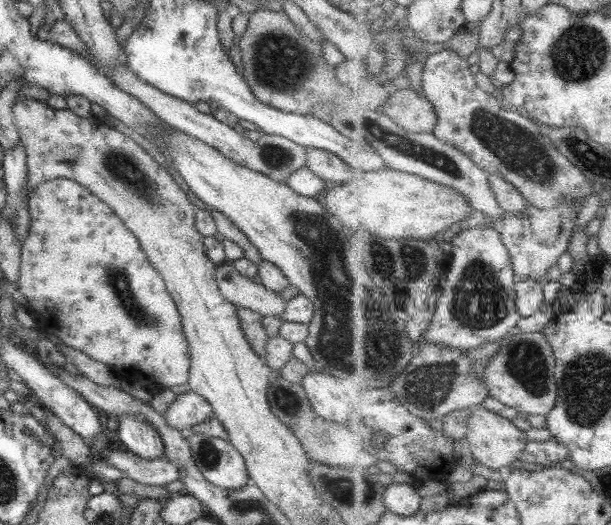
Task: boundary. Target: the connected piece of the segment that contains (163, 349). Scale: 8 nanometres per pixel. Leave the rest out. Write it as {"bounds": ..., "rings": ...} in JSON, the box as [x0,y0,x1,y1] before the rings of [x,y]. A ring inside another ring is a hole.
{"bounds":[16,178,190,391],"rings":[[[67,178],[37,185],[27,196],[26,207],[29,225],[20,246],[16,284],[34,312],[37,330],[54,334],[63,345],[112,368],[120,381],[137,383],[145,390],[156,391],[168,386],[186,385],[190,353],[179,312],[165,289],[162,277],[140,248],[138,239],[112,209],[86,188]]]}

